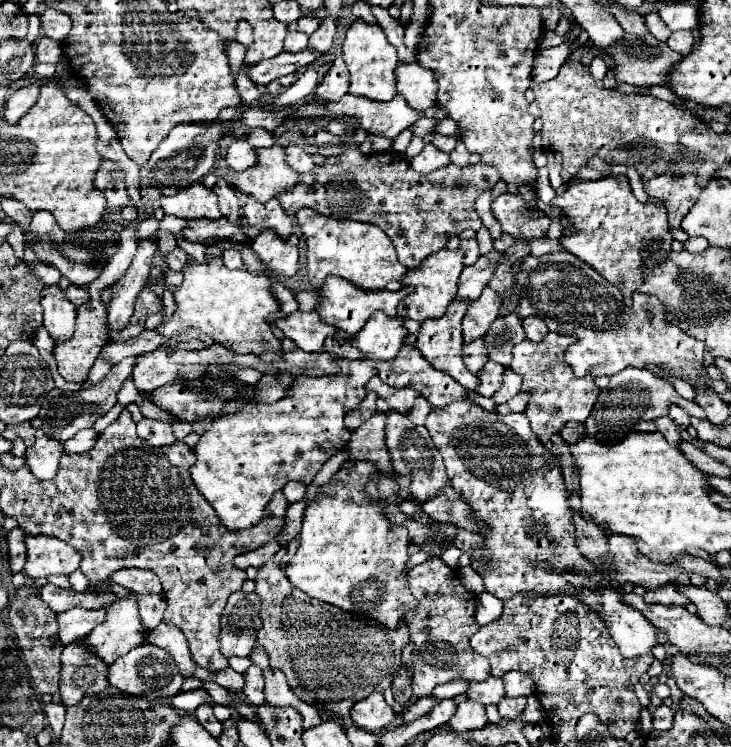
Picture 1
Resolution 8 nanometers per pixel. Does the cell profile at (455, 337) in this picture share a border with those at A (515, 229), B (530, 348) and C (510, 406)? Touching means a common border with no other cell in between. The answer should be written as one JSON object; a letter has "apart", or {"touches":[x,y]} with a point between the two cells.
{"A":"apart","B":"apart","C":"apart"}

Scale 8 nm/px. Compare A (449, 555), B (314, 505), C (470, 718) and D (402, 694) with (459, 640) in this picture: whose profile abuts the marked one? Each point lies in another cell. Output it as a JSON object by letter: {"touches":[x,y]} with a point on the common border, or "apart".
{"A":{"touches":[447,564]},"B":{"touches":[412,594]},"C":"apart","D":{"touches":[410,683]}}

